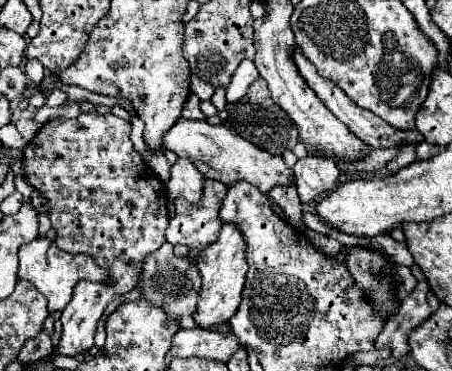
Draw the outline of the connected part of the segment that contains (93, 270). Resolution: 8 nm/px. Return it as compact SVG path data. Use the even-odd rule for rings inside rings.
M37 238L37 240L33 240L29 244L23 244L19 248L19 278L25 278L25 280L33 282L33 286L43 296L47 296L51 314L61 312L69 304L69 300L73 296L73 288L81 280L111 284L109 272L105 268L97 266L91 256L83 253L67 254L67 252L57 247L55 241L47 240L47 238Z

